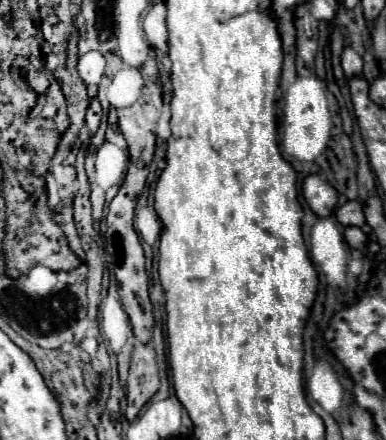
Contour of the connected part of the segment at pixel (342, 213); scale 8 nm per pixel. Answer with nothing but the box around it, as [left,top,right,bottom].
[337,201,365,227]

